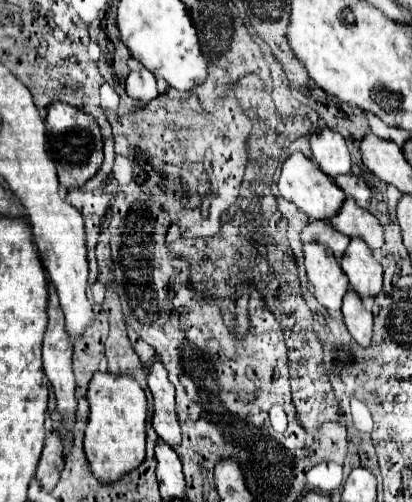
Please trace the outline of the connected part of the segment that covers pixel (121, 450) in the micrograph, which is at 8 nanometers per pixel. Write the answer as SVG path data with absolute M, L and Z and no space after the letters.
M96 372L90 388L90 420L84 434L84 452L92 474L102 484L114 484L130 470L144 462L144 422L146 422L146 398L140 384L128 376L112 376L108 372Z

